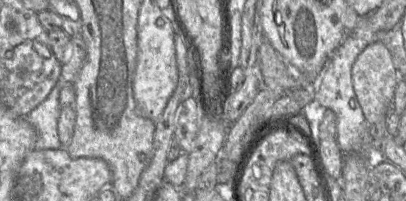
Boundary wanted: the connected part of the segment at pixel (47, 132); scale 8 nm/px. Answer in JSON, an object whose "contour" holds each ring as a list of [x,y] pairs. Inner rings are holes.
{"contour":[[[60,75],[58,82],[51,90],[49,95],[46,97],[46,99],[42,103],[40,103],[36,108],[34,108],[27,116],[25,116],[27,117],[27,121],[32,125],[36,132],[35,150],[57,150],[62,148],[58,134],[58,119],[60,116],[61,108],[59,105],[59,95],[61,88],[63,87],[63,85],[66,84],[73,83],[64,83],[63,80],[61,80]]]}

